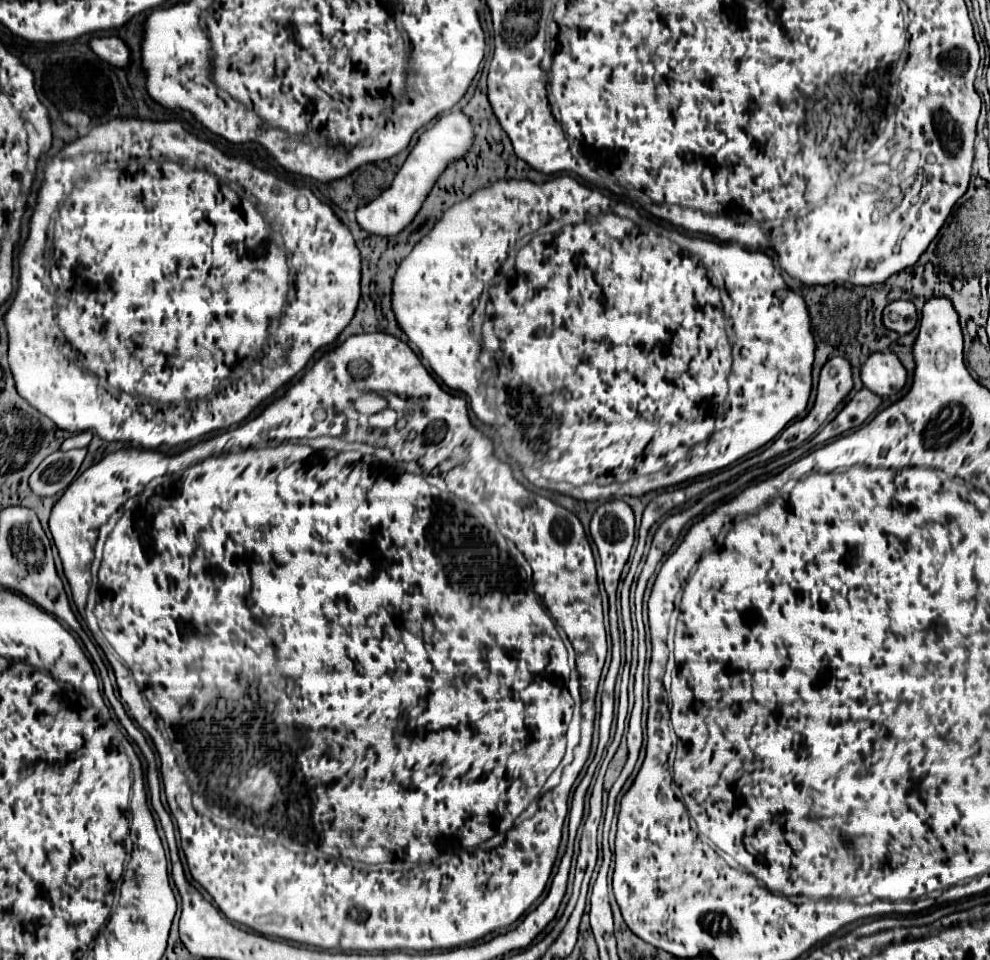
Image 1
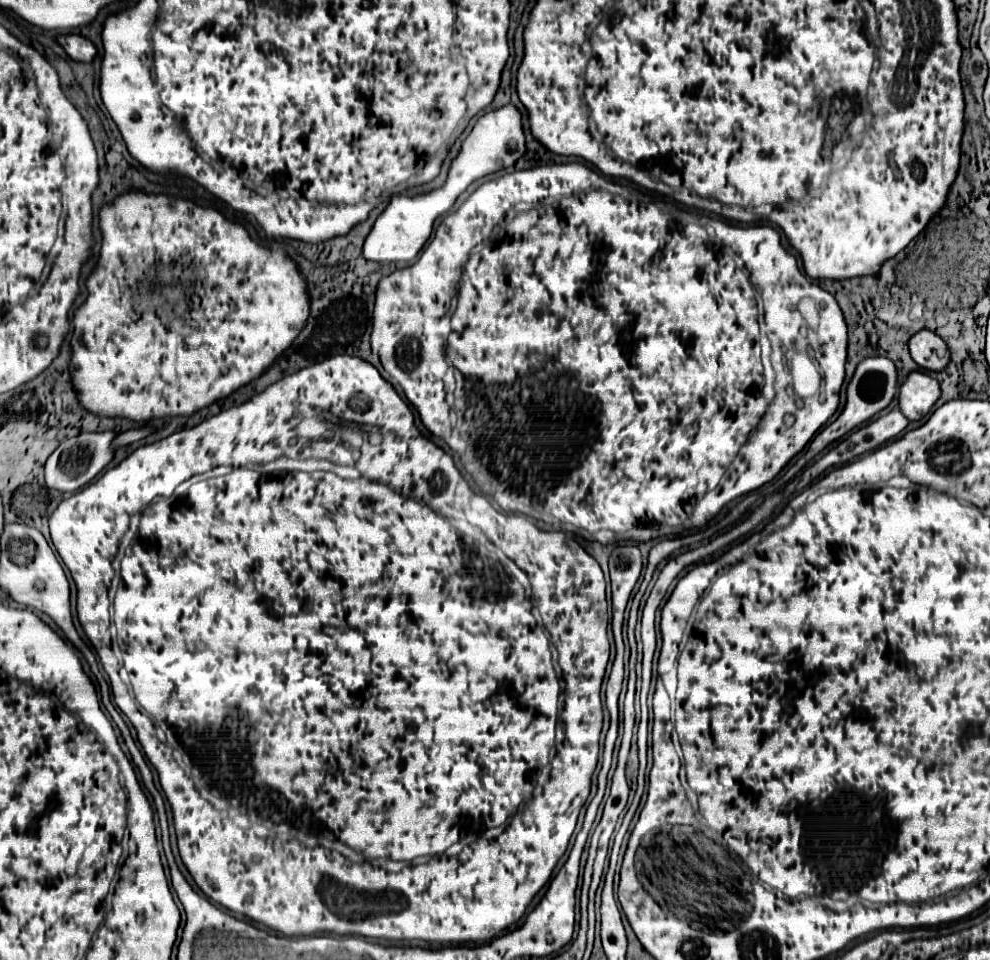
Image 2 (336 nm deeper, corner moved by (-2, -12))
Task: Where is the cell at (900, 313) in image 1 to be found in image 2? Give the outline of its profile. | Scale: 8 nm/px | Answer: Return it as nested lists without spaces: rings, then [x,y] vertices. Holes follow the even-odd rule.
[[[919,330],[911,336],[909,354],[923,370],[943,370],[949,362],[947,344],[931,330]]]

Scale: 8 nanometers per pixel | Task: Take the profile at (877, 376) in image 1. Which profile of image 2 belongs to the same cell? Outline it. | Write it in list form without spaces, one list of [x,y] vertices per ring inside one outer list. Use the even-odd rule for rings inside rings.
[[[913,370],[899,386],[899,410],[909,420],[921,420],[937,402],[939,382],[921,370]]]

